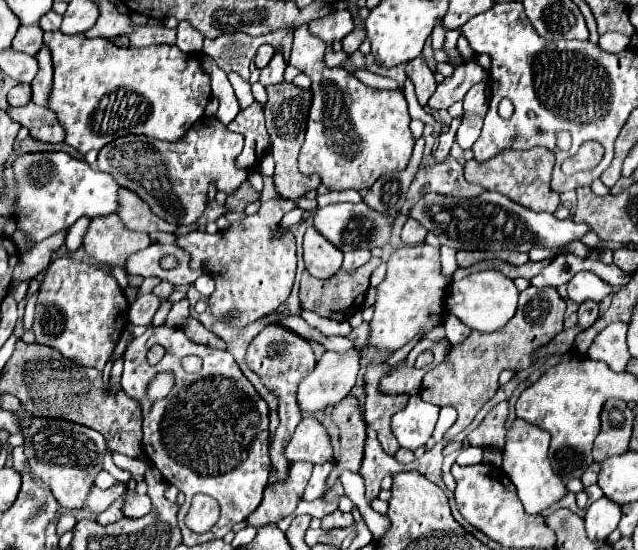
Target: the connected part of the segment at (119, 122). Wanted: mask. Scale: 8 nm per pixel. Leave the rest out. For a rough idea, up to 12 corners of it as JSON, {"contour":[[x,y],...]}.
{"contour":[[47,31],[49,109],[79,153],[177,141],[201,55]]}

